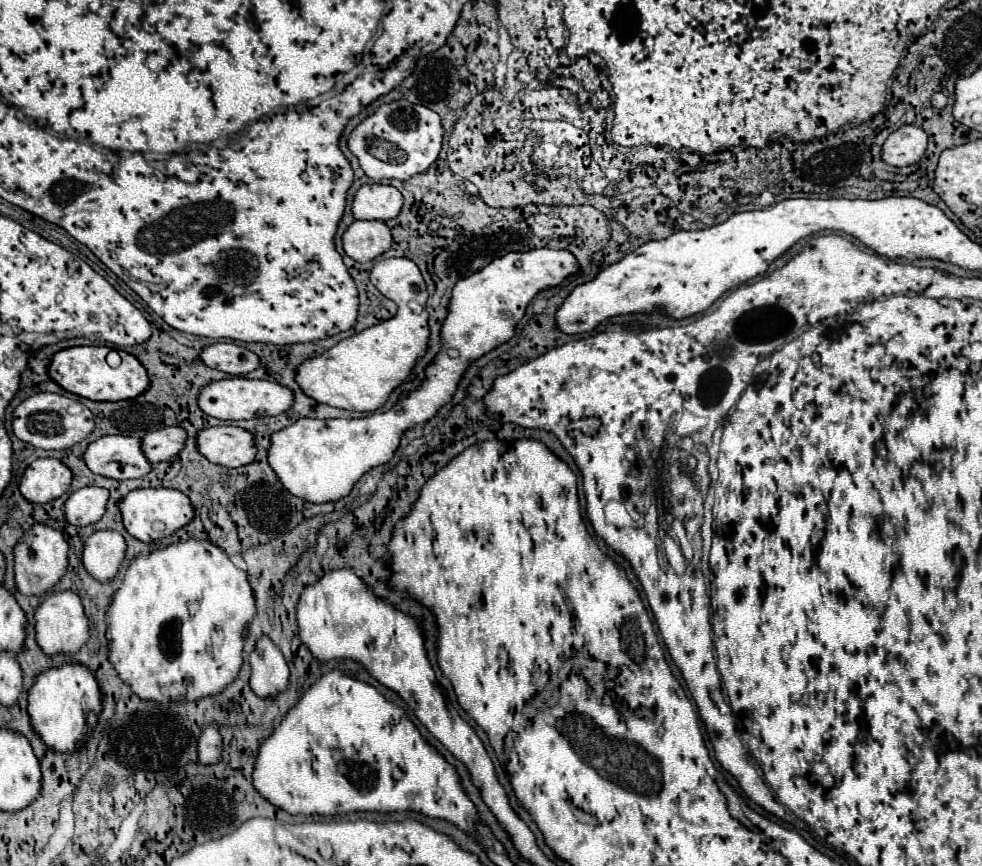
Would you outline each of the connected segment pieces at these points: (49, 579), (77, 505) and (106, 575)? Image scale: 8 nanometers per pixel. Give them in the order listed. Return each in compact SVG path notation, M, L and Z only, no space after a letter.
M35 524L31 526L23 540L13 548L13 560L15 560L15 584L21 594L29 596L41 596L47 592L51 586L59 582L59 578L67 570L67 550L69 544L63 536L63 532L53 530L45 524Z
M85 486L81 490L75 490L65 500L65 506L63 506L65 520L73 526L87 526L97 522L105 512L107 498L109 498L107 490L97 486Z
M97 530L87 536L83 546L83 566L99 582L111 580L125 556L125 540L119 532Z

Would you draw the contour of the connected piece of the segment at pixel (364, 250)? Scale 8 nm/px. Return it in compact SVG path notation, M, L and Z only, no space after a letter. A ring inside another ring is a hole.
M355 220L341 236L343 250L355 262L369 262L391 248L391 232L381 220Z

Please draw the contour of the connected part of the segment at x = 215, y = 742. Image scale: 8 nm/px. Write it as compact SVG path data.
M211 724L203 728L201 736L199 736L199 744L197 744L197 754L199 754L199 762L201 764L211 764L211 762L219 762L219 754L221 754L223 742L221 742L221 734L217 730L217 726L213 728Z

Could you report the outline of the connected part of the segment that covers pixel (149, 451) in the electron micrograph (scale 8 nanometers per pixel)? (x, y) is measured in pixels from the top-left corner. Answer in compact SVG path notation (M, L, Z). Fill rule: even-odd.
M177 426L161 428L141 438L143 454L151 464L171 460L173 456L177 456L177 452L183 450L183 446L185 446L185 430L179 430Z

